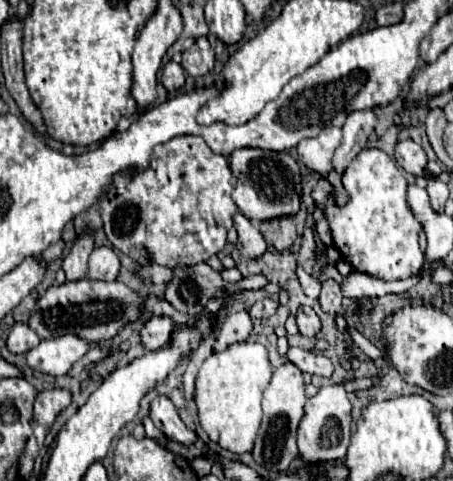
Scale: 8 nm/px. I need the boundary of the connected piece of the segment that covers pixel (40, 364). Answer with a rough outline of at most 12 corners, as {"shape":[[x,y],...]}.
{"shape":[[77,335],[41,341],[27,365],[47,375],[67,375],[97,347]]}

